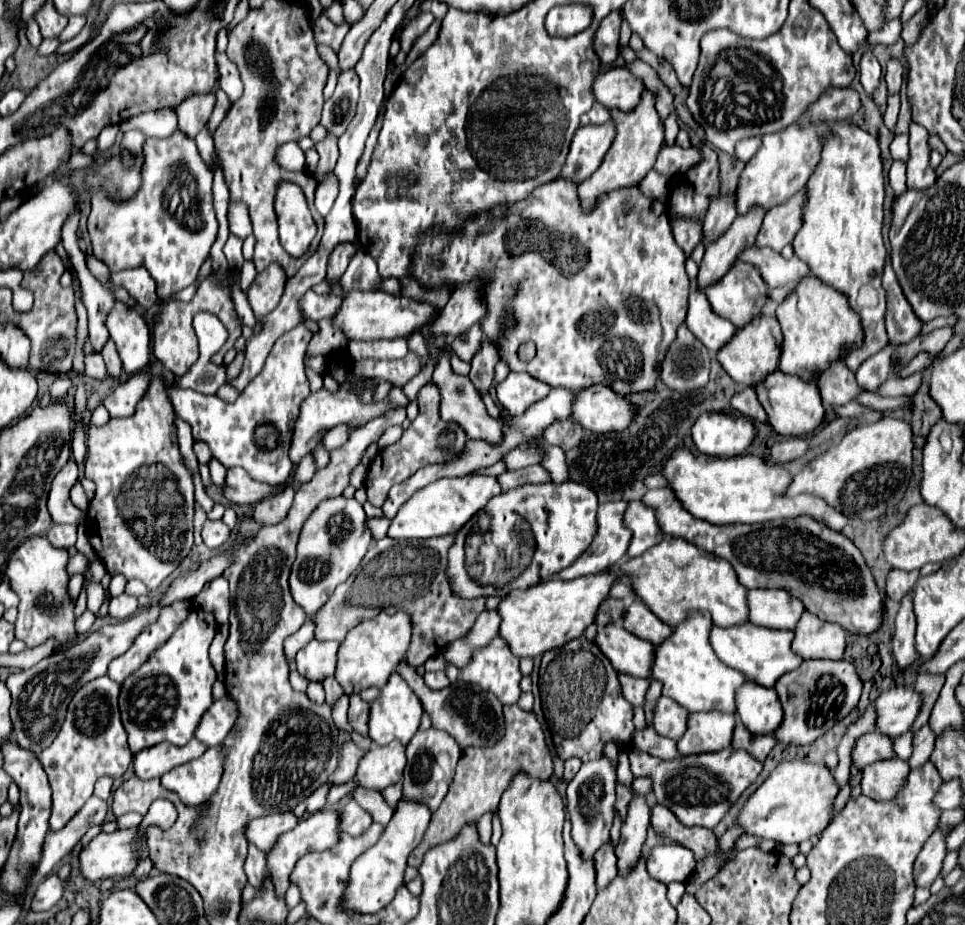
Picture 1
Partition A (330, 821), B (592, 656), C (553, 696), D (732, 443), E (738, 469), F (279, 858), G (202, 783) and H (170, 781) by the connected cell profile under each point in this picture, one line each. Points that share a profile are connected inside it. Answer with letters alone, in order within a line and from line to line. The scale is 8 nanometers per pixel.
A F
B C
D
E
G H

